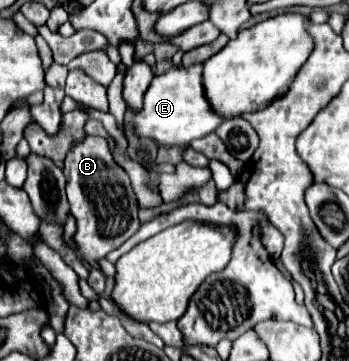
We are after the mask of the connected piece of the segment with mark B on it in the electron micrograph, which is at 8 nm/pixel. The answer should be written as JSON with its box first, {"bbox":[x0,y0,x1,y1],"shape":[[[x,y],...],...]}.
{"bbox":[64,135,138,267],"shape":[[[86,135],[82,141],[70,147],[64,161],[66,175],[66,193],[70,211],[76,217],[78,231],[74,235],[80,255],[86,263],[98,267],[98,259],[106,257],[106,253],[120,247],[132,233],[138,231],[138,203],[130,187],[130,179],[126,171],[116,165],[112,153],[108,149],[108,141],[104,137]]]}

